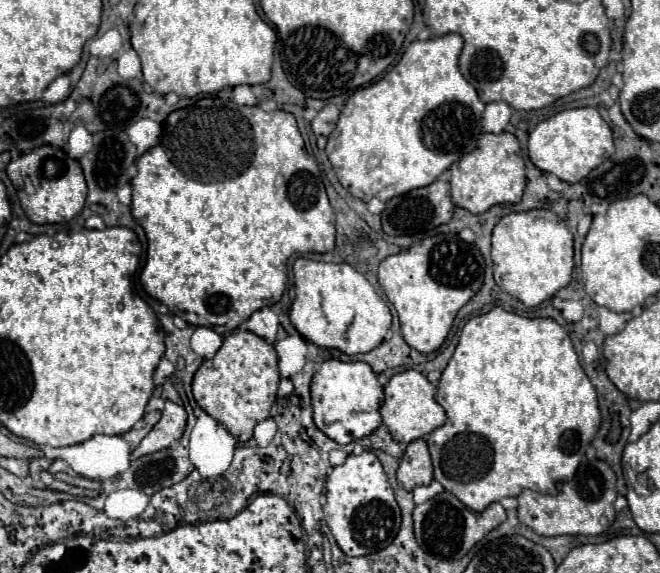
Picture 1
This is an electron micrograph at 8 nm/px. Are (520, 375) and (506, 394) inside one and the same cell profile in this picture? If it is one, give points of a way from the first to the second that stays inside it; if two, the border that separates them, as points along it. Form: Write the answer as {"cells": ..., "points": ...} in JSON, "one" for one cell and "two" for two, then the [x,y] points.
{"cells":"one","points":[[508,369]]}

